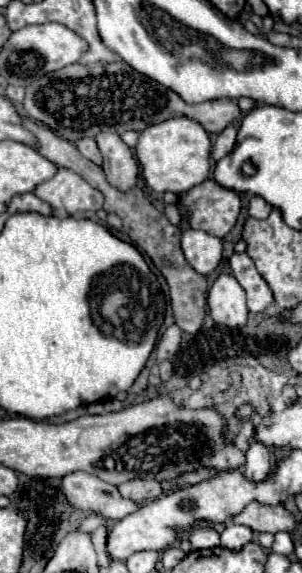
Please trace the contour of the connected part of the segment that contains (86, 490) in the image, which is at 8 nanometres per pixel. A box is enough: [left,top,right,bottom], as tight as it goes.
[62,471,138,521]

